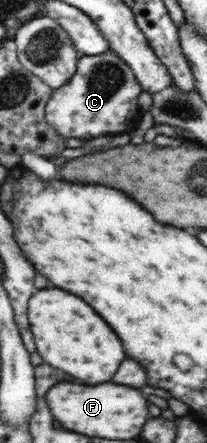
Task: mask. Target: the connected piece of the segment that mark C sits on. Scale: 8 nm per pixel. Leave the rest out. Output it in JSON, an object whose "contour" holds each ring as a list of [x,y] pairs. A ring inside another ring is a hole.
{"contour":[[[104,52],[96,56],[84,55],[80,72],[72,75],[68,88],[56,88],[46,104],[46,121],[60,136],[86,141],[102,134],[116,134],[134,130],[140,122],[138,94],[142,92],[134,73],[116,54]]]}

